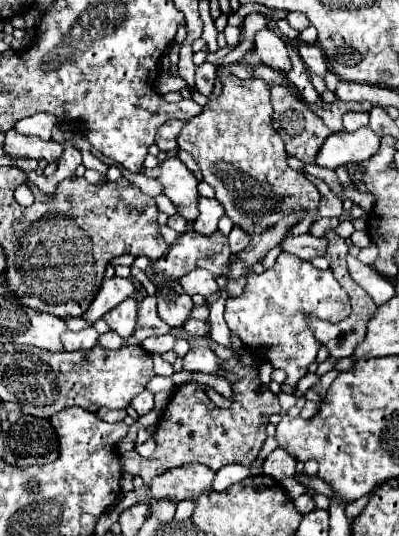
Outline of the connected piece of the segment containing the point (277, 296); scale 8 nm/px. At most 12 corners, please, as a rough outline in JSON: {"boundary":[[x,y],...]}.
{"boundary":[[285,253],[225,303],[229,329],[295,387],[339,323],[329,269]]}

